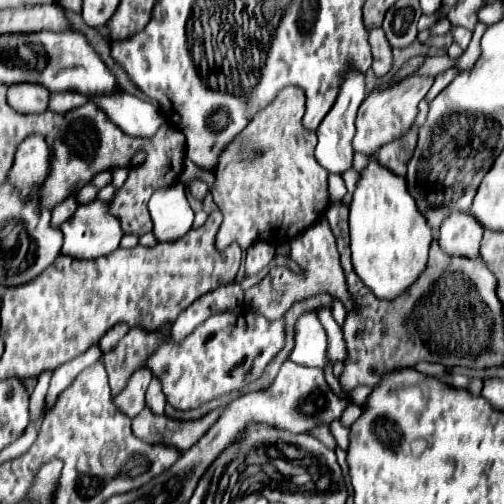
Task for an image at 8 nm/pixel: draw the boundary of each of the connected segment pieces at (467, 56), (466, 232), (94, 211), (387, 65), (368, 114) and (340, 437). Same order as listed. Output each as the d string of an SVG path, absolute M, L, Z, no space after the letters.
M479 22L477 28L475 28L475 32L473 32L473 40L471 40L469 48L467 48L467 50L461 54L461 58L457 58L455 64L453 64L453 68L455 68L457 72L469 70L469 68L479 60L479 56L481 56L481 36L483 36L485 30L487 30L487 26L485 26L483 22Z
M451 212L439 228L439 246L449 256L473 258L479 254L483 226L471 212Z
M95 200L89 204L83 204L77 208L77 212L73 214L73 218L69 218L69 222L65 222L61 226L61 232L65 236L65 244L63 244L63 254L71 256L71 258L79 258L79 260L97 260L105 254L111 254L121 238L123 238L123 230L119 220L109 212L109 204L103 200Z
M373 28L369 32L369 42L373 48L373 72L377 78L385 76L391 70L391 62L393 62L393 54L391 54L391 46L383 34L381 28Z
M413 76L413 78L405 78L401 84L389 88L389 90L379 90L369 94L355 118L355 126L357 126L357 134L353 138L353 148L355 152L363 152L363 154L375 154L381 146L401 138L401 134L405 134L405 130L409 130L411 122L417 116L417 104L425 98L427 90L431 88L433 78L431 76Z
M333 422L331 432L333 432L333 436L335 436L339 448L347 452L347 446L349 446L349 430L347 430L345 426L341 426L341 422Z

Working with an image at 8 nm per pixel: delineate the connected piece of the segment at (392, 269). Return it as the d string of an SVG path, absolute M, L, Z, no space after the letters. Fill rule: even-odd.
M371 156L369 166L361 172L353 194L349 230L355 272L379 300L395 300L397 294L401 296L427 268L427 252L435 238L433 230L417 210L405 178L385 172L383 166L377 166L375 156Z

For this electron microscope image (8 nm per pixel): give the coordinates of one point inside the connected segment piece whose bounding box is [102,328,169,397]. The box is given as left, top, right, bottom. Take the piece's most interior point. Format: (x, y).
(126, 357)

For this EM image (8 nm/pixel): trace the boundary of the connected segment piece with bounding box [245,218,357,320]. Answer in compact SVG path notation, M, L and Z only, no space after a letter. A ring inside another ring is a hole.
M321 218L317 224L313 224L311 228L307 228L305 232L290 240L289 244L291 258L300 265L301 274L293 274L285 266L277 266L275 270L269 272L267 278L263 278L259 284L255 284L253 288L249 288L245 292L245 302L249 302L253 308L259 308L261 314L265 314L265 318L269 318L269 320L283 318L285 312L295 302L307 300L307 298L319 296L319 294L329 294L331 298L341 300L341 304L345 306L347 312L357 308L357 302L351 298L351 294L347 290L345 274L339 266L339 252L337 252L337 246L335 246L335 236L333 236L333 232L327 224L327 218ZM275 278L279 278L281 284L277 284Z

